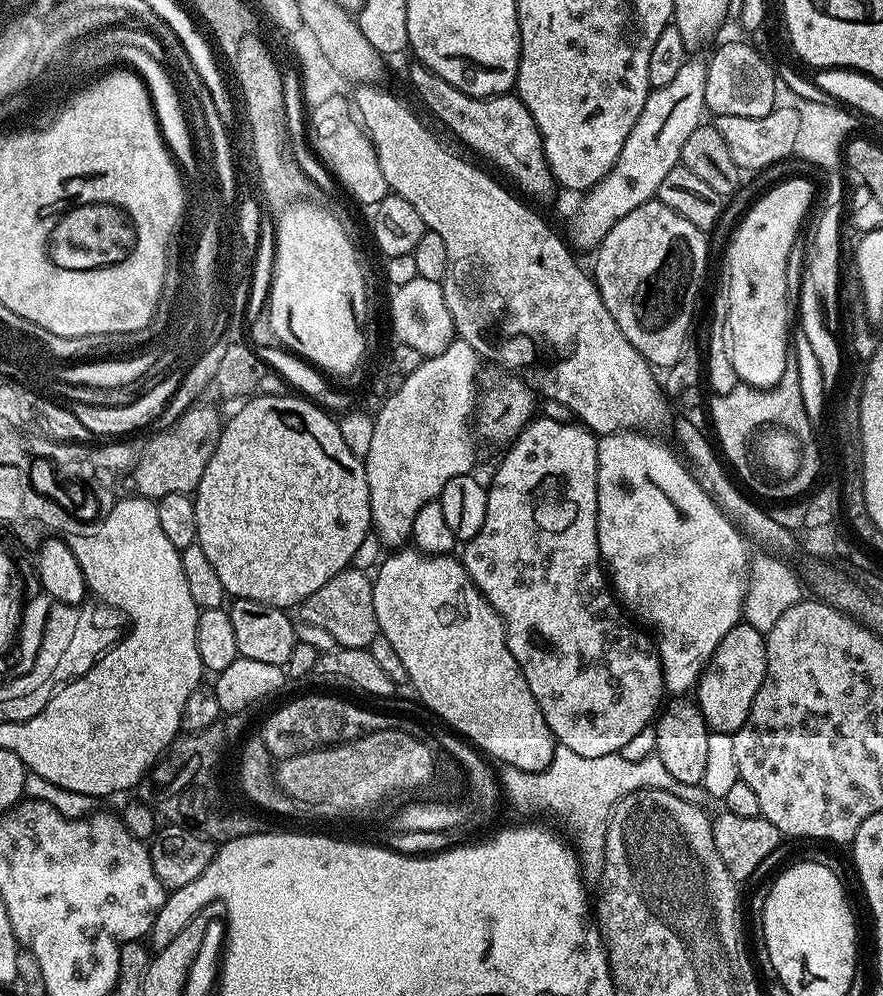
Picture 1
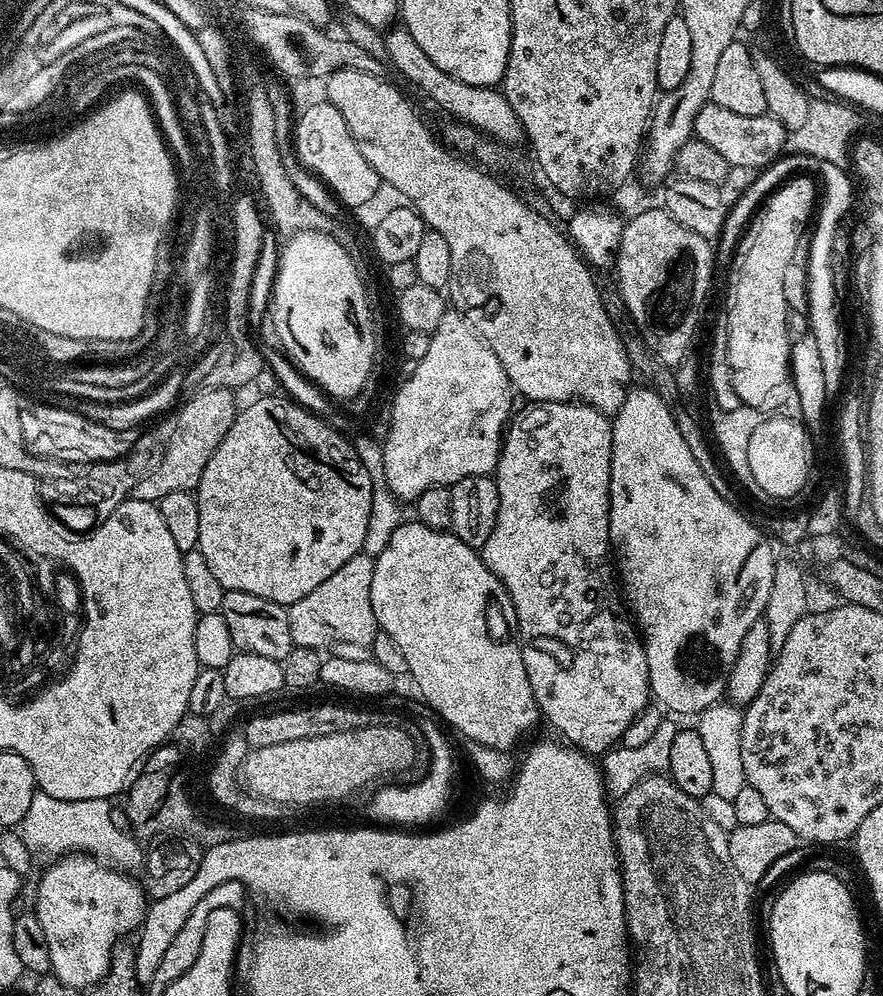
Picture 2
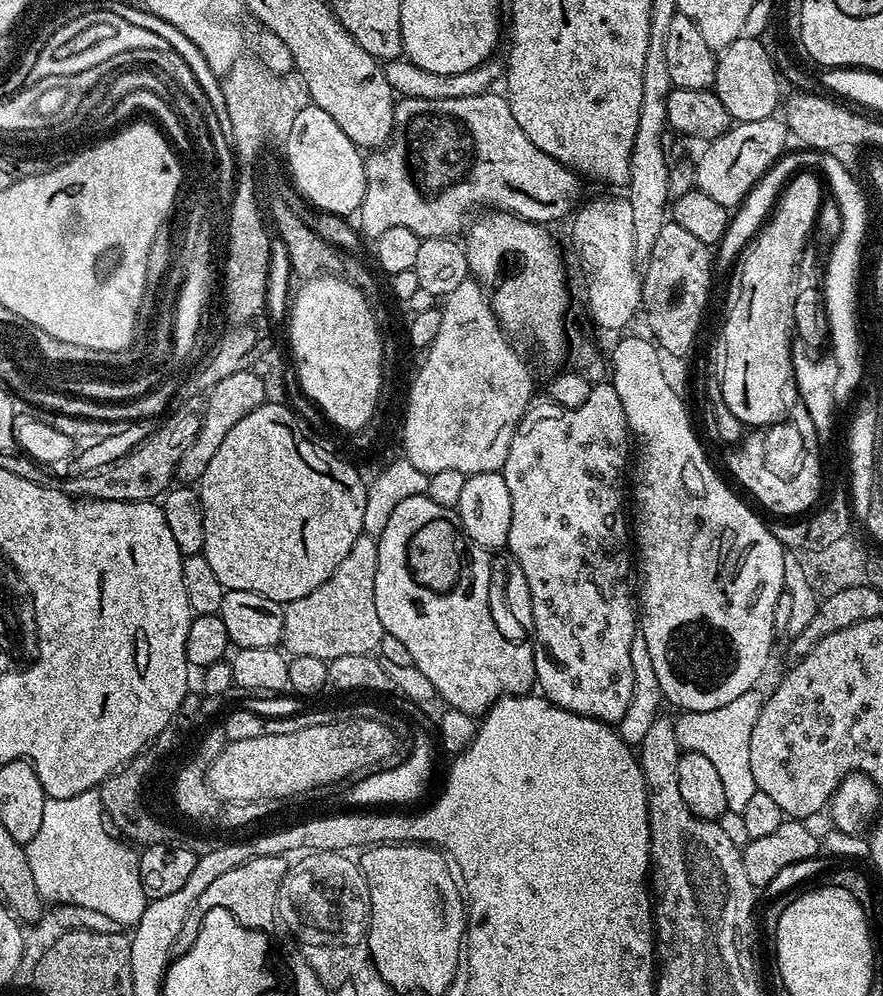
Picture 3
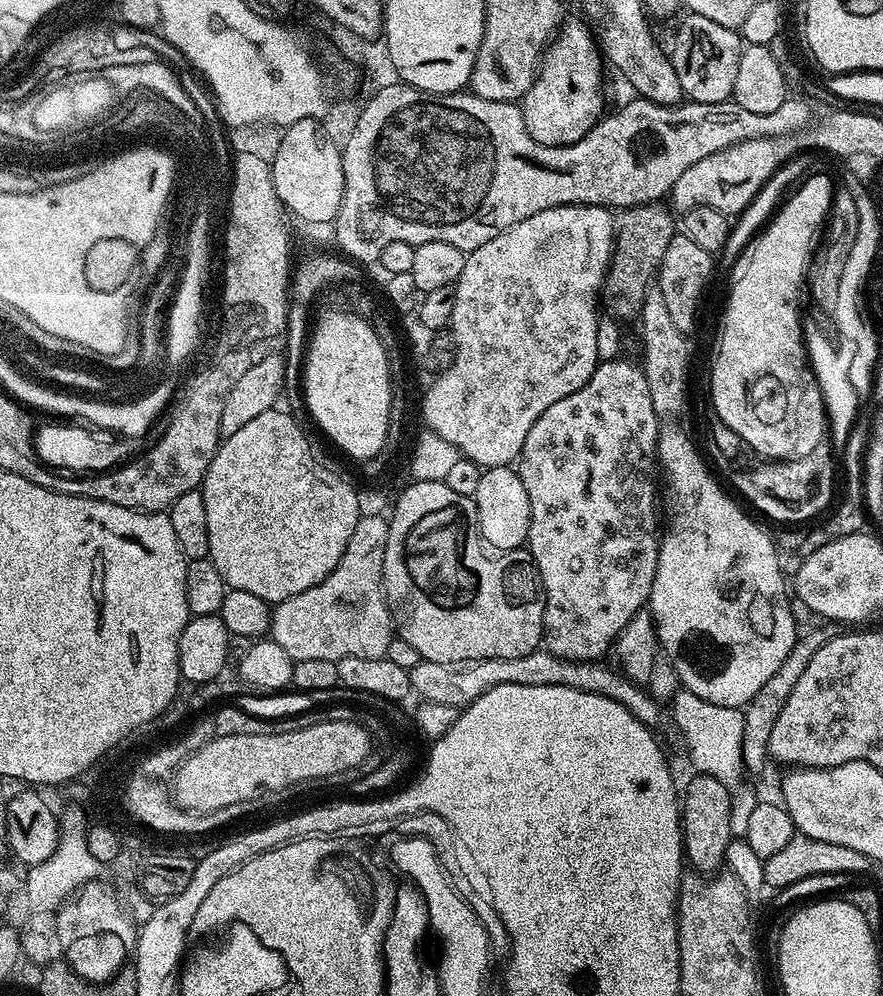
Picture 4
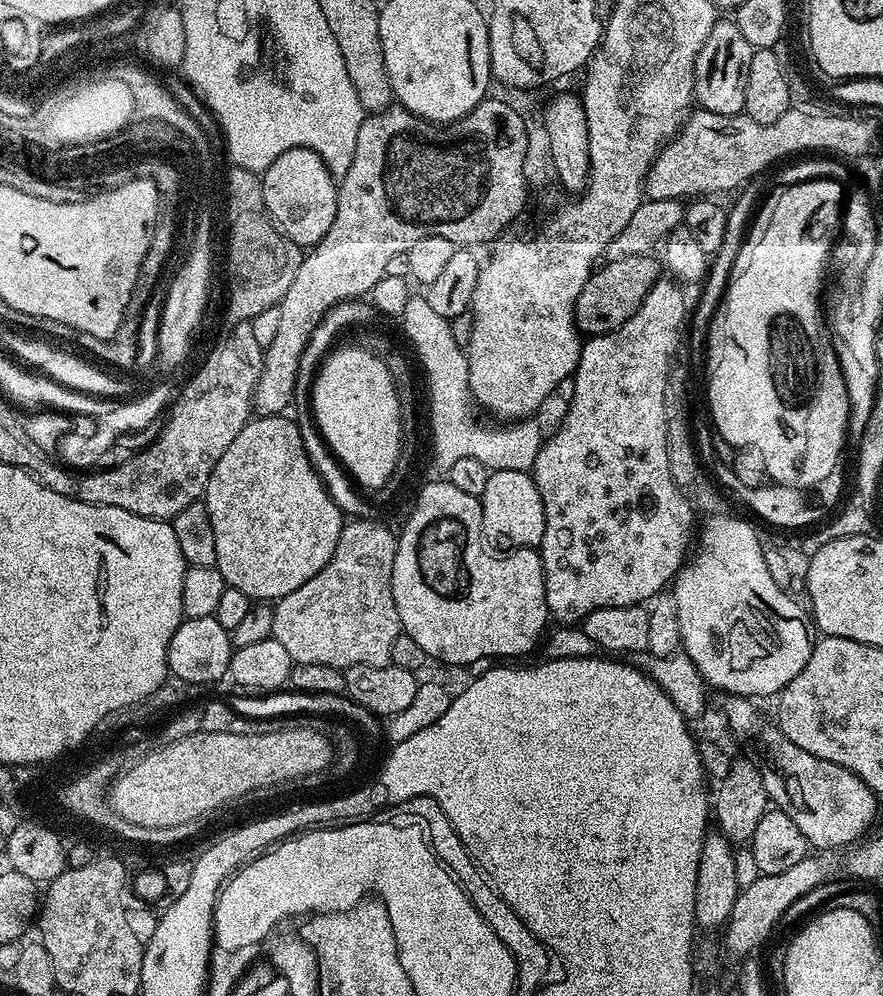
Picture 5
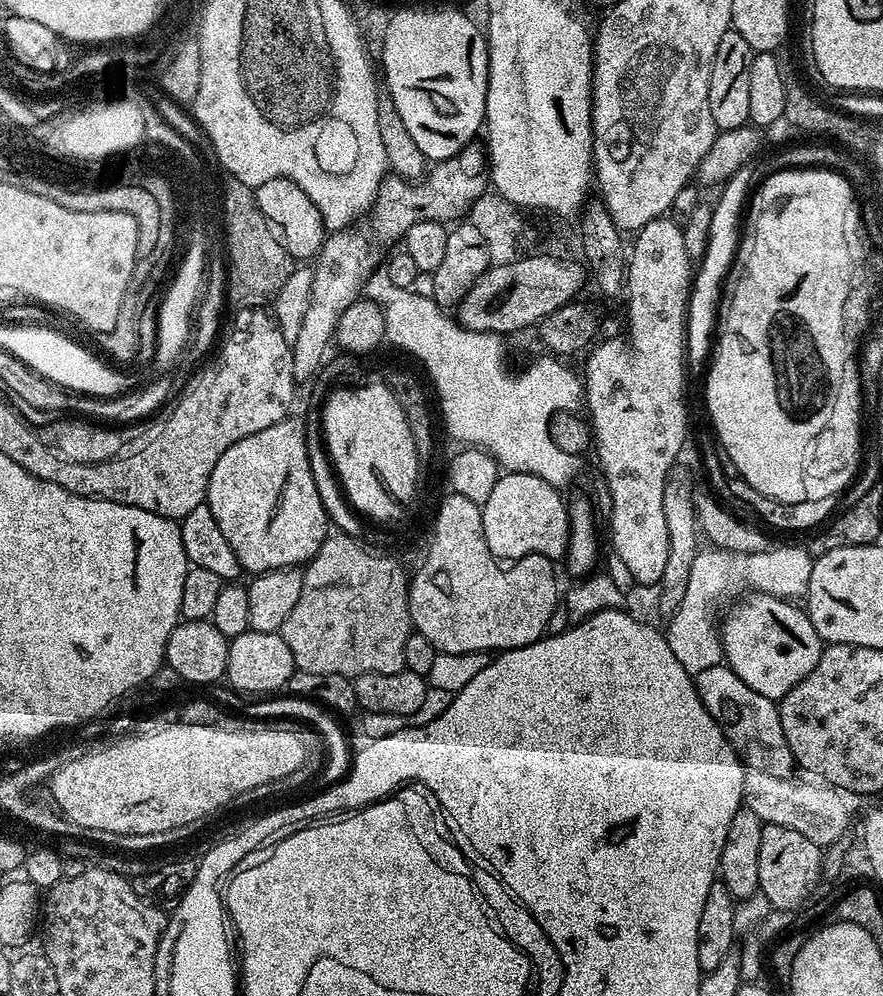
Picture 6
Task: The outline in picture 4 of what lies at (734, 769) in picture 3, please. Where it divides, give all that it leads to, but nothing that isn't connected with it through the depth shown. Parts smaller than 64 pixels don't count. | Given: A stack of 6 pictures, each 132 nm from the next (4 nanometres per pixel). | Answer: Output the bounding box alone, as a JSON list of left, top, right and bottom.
[670,691,758,838]

